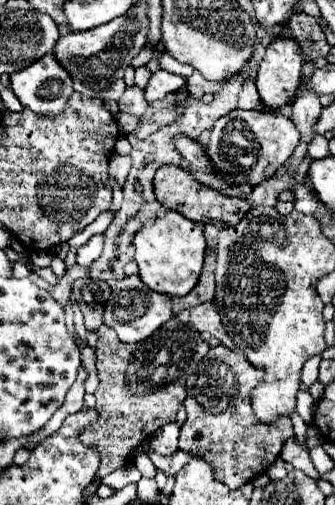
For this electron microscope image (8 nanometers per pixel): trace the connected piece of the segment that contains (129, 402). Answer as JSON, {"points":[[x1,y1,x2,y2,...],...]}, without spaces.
{"points":[[170,318,150,338,138,344,124,344,106,324,98,328,96,370,100,386,96,390,98,422,80,432,80,442,100,452,100,468,96,478,104,478,116,468,130,462,130,450,154,434,168,422,176,420,176,410,186,398,186,378,196,370,210,350,208,342,196,330]]}

